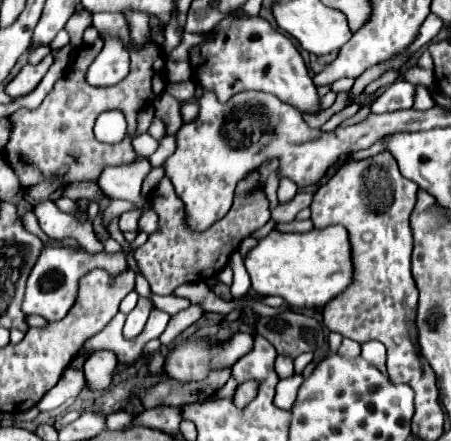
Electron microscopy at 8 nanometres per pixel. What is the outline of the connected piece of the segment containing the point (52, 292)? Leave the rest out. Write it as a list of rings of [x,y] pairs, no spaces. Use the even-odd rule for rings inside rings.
[[[44,248],[42,256],[38,258],[38,262],[28,278],[24,312],[38,314],[50,322],[62,320],[78,300],[80,278],[84,278],[94,268],[104,268],[114,278],[114,276],[120,276],[128,268],[128,264],[126,264],[124,254],[108,256],[106,252],[100,252],[96,256],[90,256],[82,248]]]

